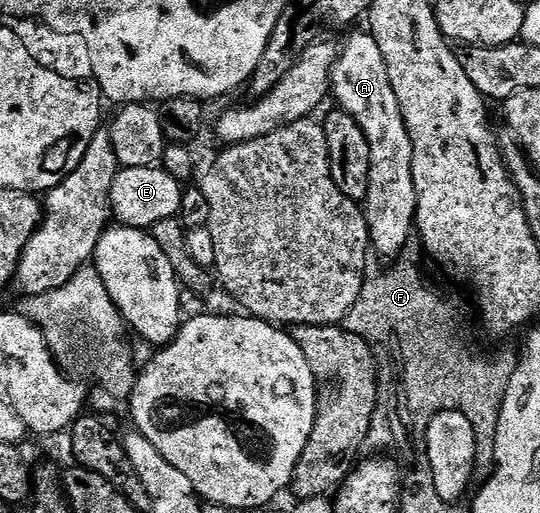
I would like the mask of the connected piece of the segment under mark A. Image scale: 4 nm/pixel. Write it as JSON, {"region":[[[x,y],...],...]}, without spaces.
{"region":[[[370,31],[355,32],[341,44],[335,68],[331,71],[331,92],[333,100],[335,96],[339,103],[336,105],[361,126],[369,142],[371,169],[365,215],[371,248],[383,256],[398,257],[412,239],[415,204],[419,200],[413,182],[413,146],[401,118],[397,94],[393,94],[393,82],[389,82],[389,70],[385,70],[385,58],[381,58],[381,46],[377,46]]]}

